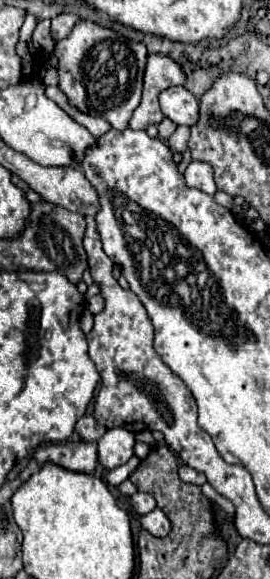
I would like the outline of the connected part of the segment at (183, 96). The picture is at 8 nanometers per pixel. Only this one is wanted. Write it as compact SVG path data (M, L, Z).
M173 86L159 96L161 112L175 124L193 126L199 122L199 102L183 86Z

